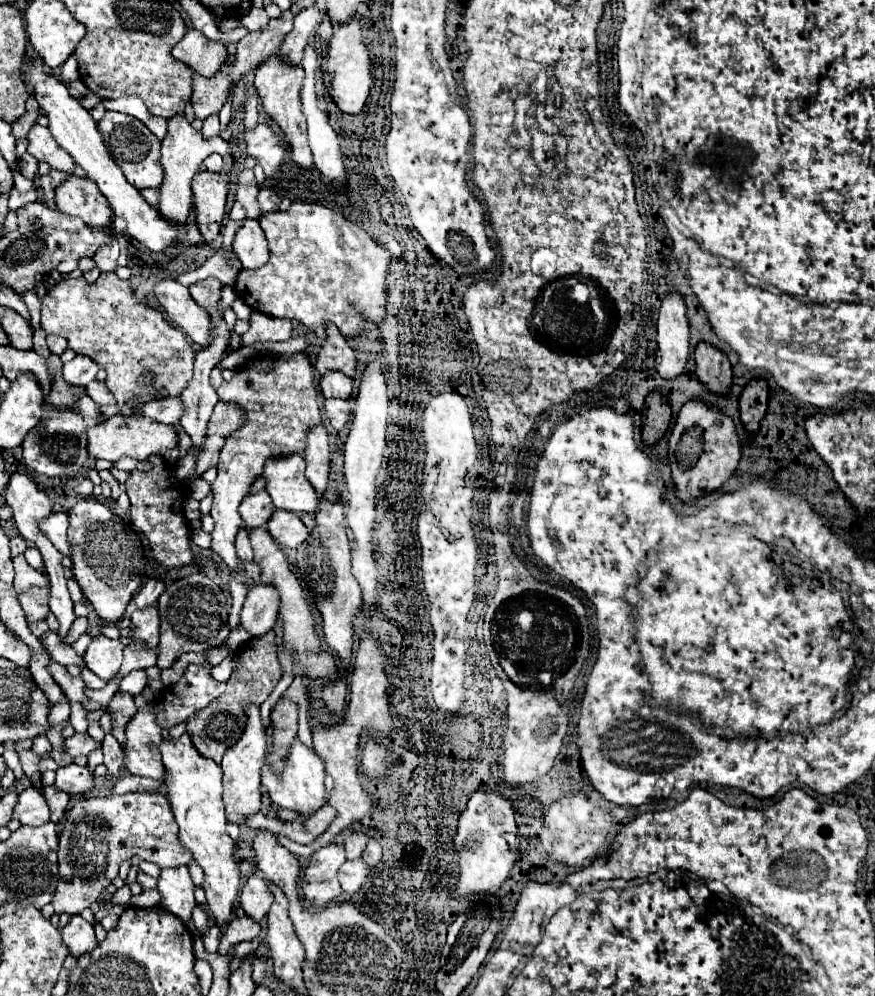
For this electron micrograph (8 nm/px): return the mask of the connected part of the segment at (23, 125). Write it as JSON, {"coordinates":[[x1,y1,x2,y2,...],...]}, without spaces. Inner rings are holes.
{"coordinates":[[38,108,38,110,26,112,20,120,16,120,16,122,12,124,12,132,14,132,16,140,18,140,18,144,16,144,16,154,18,154,18,156,22,156,22,154,26,152,26,146,28,146,28,132,30,132,30,128,38,122,38,118,40,118,42,114,44,114,44,110]]}

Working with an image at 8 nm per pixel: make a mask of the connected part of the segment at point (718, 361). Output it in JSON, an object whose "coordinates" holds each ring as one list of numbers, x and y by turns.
{"coordinates":[[698,344,694,350,696,376,714,394,726,396,732,386,732,366,724,352,710,344]]}

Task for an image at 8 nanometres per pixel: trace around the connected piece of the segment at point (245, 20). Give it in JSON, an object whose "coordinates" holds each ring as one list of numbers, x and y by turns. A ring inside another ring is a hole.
{"coordinates":[[251,6,247,13,241,16,243,25,251,32,260,31,268,24,269,20,265,9,255,6]]}

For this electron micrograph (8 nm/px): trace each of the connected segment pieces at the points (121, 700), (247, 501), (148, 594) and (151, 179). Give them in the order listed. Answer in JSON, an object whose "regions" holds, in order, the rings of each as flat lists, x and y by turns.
{"regions":[[[116,692,110,706,106,708,110,714,112,714,112,734,114,738,120,742,120,746,126,746,126,724,132,720,132,716,136,716,136,704,134,704,134,698,130,694,124,694,124,692]],[[266,490,248,494,240,504,240,516,246,526,266,526,272,512,274,512,274,506]],[[148,578,146,584,142,586,142,590,134,596,134,604,136,608,148,608,152,602,158,600,158,596,164,592,166,584,162,578]],[[106,112,104,118,98,122,98,130,104,138,104,144,114,158,114,162,120,166,124,172,126,180,138,188,160,188,164,180,164,170,160,164,160,140,136,118,120,112]]]}

